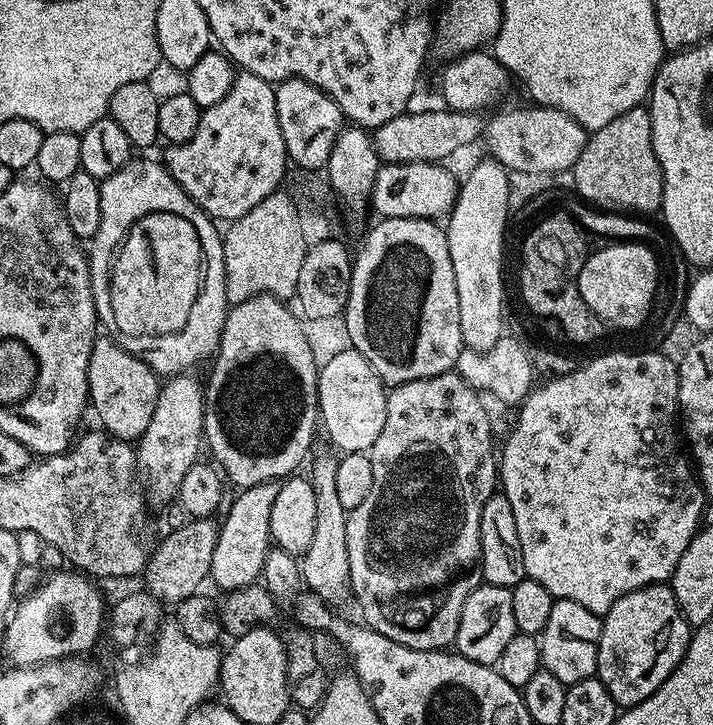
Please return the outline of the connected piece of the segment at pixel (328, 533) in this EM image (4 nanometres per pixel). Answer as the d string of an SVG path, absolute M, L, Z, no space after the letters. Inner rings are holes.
M336 460L311 461L312 489L314 490L314 539L302 557L302 580L306 588L318 594L322 601L337 606L350 596L350 558L346 550L346 522L348 511L338 498Z

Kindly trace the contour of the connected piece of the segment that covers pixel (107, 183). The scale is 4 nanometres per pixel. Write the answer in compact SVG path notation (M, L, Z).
M133 159L122 170L113 176L107 176L100 181L102 194L102 226L98 226L98 234L90 241L90 259L88 269L92 272L92 293L96 307L97 321L102 325L103 331L111 336L117 344L121 344L126 351L134 354L146 366L150 366L161 378L171 378L193 371L195 364L211 361L215 357L216 349L220 346L220 335L228 317L229 303L226 290L226 262L223 260L224 237L217 221L207 216L202 209L178 186L178 182L163 163L155 164L152 160Z

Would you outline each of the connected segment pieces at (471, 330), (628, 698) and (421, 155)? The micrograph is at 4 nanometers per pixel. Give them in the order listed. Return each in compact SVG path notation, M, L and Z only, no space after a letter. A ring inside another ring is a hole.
M483 158L468 172L457 189L456 202L446 220L447 249L454 267L455 285L458 289L459 321L465 347L475 352L485 352L504 335L504 232L511 213L509 206L510 173L499 161Z
M662 583L639 588L618 598L618 602L610 606L600 621L596 676L604 683L606 690L610 690L610 698L614 698L617 706L621 709L632 708L638 702L650 698L650 694L654 694L654 690L666 682L668 675L680 665L680 659L686 654L689 639L690 625L680 612L680 604L674 598L671 587Z
M416 112L398 118L390 118L372 133L372 141L381 161L386 164L413 164L419 160L447 161L447 156L463 150L484 135L485 117L478 112Z

